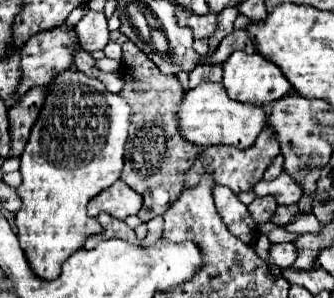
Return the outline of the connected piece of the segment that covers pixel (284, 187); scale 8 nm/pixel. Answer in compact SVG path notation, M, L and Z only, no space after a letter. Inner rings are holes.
M281 173L277 179L273 181L259 181L253 187L255 195L265 197L265 195L273 195L277 199L279 205L293 205L303 197L303 189L299 187L299 183L295 179L291 179L287 173Z

